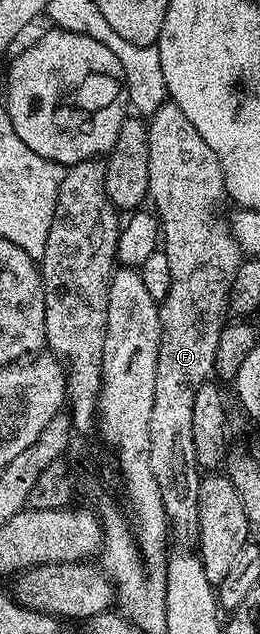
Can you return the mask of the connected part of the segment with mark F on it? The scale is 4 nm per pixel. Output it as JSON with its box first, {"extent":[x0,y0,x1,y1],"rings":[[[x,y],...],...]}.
{"extent":[147,100,242,544],"rings":[[[165,100],[158,112],[147,119],[150,140],[150,184],[148,198],[153,202],[154,213],[162,223],[162,249],[170,264],[170,292],[160,308],[160,347],[158,372],[154,376],[154,408],[150,412],[150,468],[162,492],[164,517],[177,543],[192,544],[198,538],[198,488],[202,471],[194,456],[194,395],[201,384],[213,377],[218,352],[218,336],[230,310],[230,295],[236,282],[236,273],[242,261],[240,245],[232,238],[232,231],[216,219],[220,205],[226,202],[224,173],[218,156],[210,144],[198,136],[198,128],[186,120],[182,108]]]}

